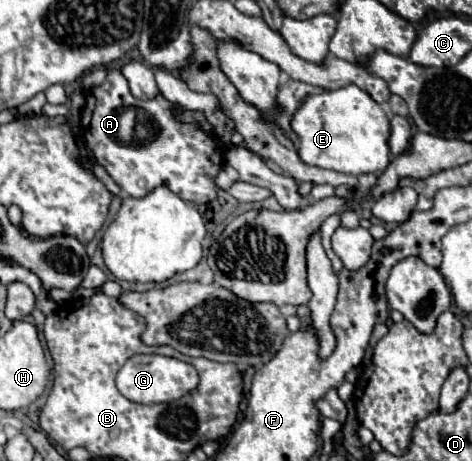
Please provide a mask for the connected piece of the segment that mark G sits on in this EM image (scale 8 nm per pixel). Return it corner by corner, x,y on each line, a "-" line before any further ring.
133,355
117,373
117,389
121,391
121,395
125,395
129,401
143,405
177,401
183,395
195,393
197,387
199,387
199,373
195,367
179,359
161,355

